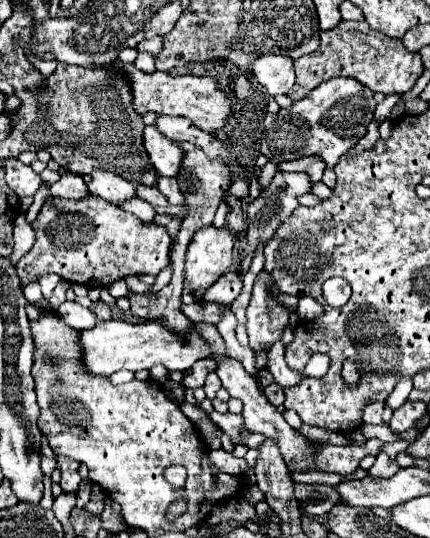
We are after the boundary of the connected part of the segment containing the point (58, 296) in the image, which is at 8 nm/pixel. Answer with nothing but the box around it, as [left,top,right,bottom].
[48,279,72,309]

